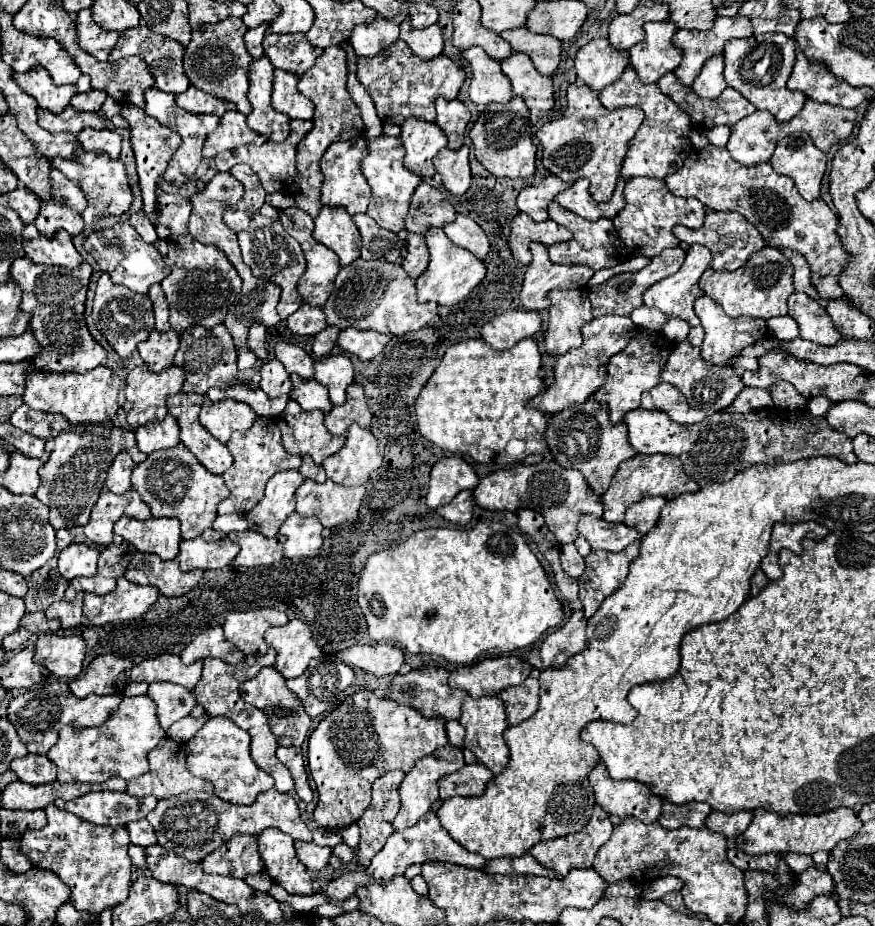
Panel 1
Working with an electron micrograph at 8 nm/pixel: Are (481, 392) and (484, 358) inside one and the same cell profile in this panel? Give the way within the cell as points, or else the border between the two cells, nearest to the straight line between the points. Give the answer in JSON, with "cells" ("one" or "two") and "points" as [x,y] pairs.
{"cells":"one","points":[[481,377]]}

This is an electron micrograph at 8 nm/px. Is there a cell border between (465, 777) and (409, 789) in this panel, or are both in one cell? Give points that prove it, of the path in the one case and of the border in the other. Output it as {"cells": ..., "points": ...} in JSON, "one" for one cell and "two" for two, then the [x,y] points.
{"cells":"two","points":[[431,809],[439,796],[439,779],[457,772],[465,765]]}

